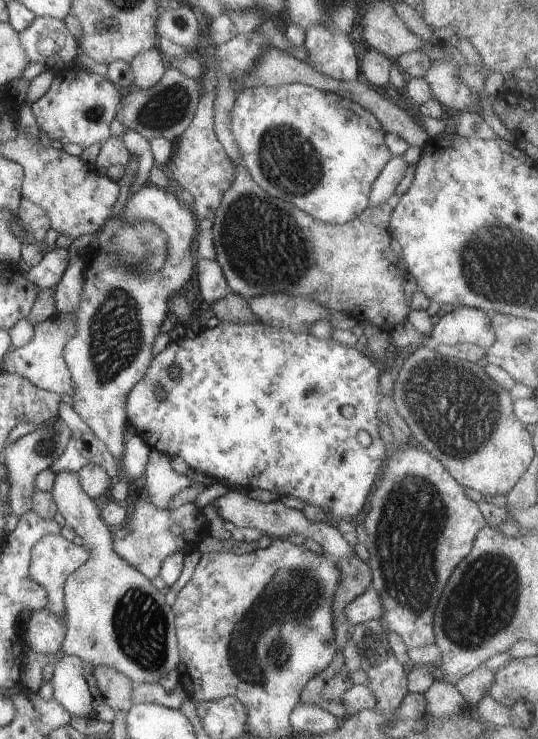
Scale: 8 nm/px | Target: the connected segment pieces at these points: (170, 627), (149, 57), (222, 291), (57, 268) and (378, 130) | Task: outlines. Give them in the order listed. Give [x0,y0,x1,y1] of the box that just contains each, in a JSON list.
[[51,471,180,686],[129,47,169,90],[196,256,231,307],[22,247,68,290],[231,83,392,225]]

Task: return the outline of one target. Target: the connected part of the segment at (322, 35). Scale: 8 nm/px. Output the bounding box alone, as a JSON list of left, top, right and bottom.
[303,23,362,82]

